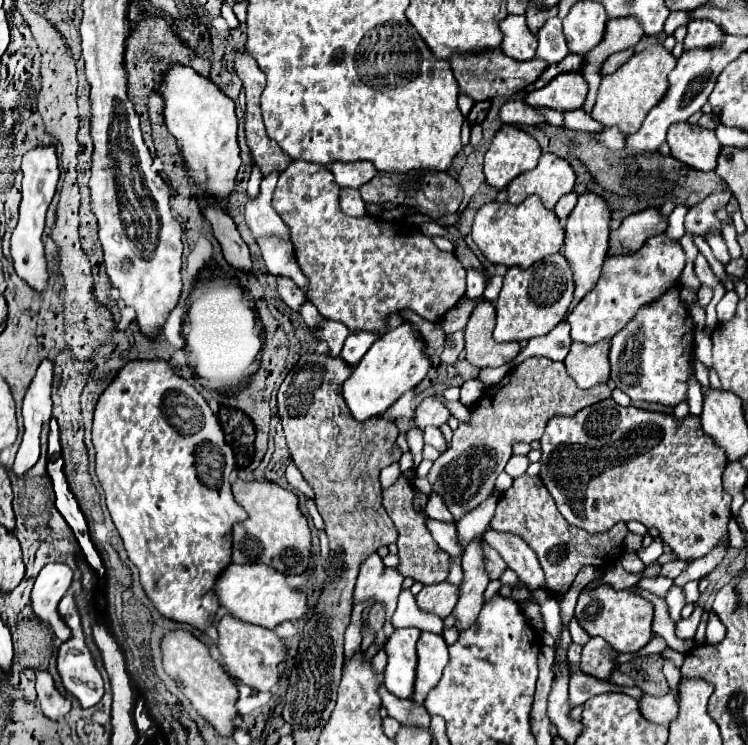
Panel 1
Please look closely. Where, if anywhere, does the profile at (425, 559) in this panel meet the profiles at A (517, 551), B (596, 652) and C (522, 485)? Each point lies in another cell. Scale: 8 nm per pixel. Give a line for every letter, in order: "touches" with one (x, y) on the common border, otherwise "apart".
A: apart
B: apart
C: apart

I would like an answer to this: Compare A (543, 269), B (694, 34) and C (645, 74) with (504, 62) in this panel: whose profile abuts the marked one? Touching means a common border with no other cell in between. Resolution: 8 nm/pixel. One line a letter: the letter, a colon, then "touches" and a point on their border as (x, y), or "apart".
A: apart
B: apart
C: apart

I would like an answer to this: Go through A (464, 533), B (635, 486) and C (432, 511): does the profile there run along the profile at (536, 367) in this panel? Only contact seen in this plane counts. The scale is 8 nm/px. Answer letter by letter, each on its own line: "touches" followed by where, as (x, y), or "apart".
A: touches (475, 507)
B: touches (571, 415)
C: touches (444, 504)

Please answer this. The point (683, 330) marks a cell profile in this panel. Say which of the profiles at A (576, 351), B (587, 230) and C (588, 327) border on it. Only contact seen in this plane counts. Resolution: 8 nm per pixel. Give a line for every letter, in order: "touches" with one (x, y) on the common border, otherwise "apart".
A: touches (608, 351)
B: apart
C: touches (642, 305)

